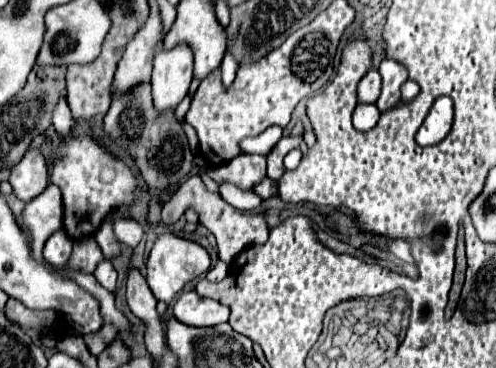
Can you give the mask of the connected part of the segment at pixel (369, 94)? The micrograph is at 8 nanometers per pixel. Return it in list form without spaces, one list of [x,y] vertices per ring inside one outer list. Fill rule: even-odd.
[[[371,69],[357,85],[357,101],[359,103],[375,103],[381,93],[381,77],[377,69]]]

